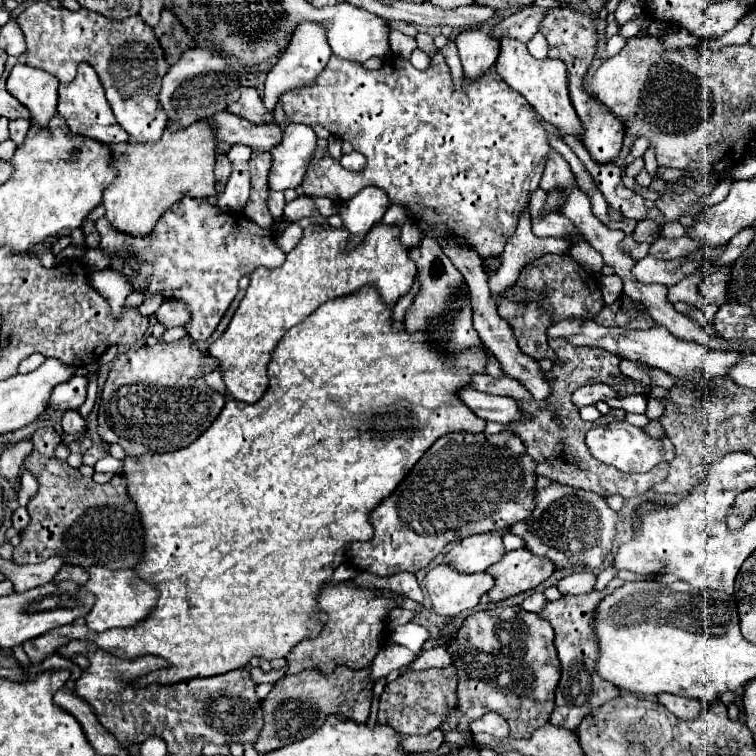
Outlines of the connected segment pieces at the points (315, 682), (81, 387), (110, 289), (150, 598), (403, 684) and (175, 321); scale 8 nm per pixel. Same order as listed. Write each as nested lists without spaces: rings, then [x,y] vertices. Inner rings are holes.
[[[339,666],[329,676],[307,668],[295,676],[281,678],[279,682],[275,682],[273,690],[263,700],[265,724],[257,740],[253,742],[253,748],[259,754],[265,754],[275,748],[303,740],[309,734],[313,734],[323,724],[323,720],[331,714],[365,724],[371,710],[371,688],[373,682],[369,680],[369,668],[351,670],[347,666]]]
[[[73,376],[67,380],[67,384],[59,384],[47,402],[47,408],[53,410],[79,410],[79,406],[85,402],[87,396],[87,378],[85,376]]]
[[[105,268],[91,274],[91,280],[95,282],[97,290],[103,292],[107,302],[113,306],[113,312],[119,314],[119,306],[123,306],[125,298],[135,290],[129,276],[123,276],[123,272],[115,268]]]
[[[87,568],[89,582],[85,588],[95,596],[95,606],[85,616],[87,626],[95,632],[103,632],[109,628],[125,628],[137,624],[147,616],[149,608],[153,608],[157,600],[157,592],[151,590],[151,584],[139,580],[133,570],[109,570],[109,568]]]
[[[447,666],[443,670],[431,668],[431,670],[401,674],[397,680],[393,680],[385,686],[385,690],[379,698],[377,724],[391,726],[401,736],[427,734],[445,720],[445,716],[451,712],[451,708],[457,706],[455,688],[457,688],[457,676],[455,676],[453,666]]]
[[[165,300],[159,310],[155,312],[157,320],[161,324],[165,324],[167,328],[173,328],[173,326],[183,326],[187,322],[191,322],[191,310],[187,308],[187,304],[183,304],[181,300]]]

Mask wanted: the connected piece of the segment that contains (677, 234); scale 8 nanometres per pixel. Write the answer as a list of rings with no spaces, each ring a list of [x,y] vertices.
[[[663,222],[659,226],[659,234],[667,238],[680,238],[687,235],[686,229],[680,222]]]

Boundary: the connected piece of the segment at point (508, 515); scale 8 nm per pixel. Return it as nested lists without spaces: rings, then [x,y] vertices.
[[[451,432],[441,436],[397,486],[397,492],[371,510],[369,522],[375,534],[367,542],[347,544],[347,564],[377,576],[393,576],[403,570],[417,572],[449,542],[511,528],[531,514],[535,498],[533,468],[535,464],[531,464],[523,442],[511,432],[491,436]]]

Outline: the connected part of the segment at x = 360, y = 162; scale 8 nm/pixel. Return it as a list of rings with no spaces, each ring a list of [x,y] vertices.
[[[351,152],[351,154],[345,154],[341,158],[341,166],[345,170],[353,170],[353,172],[359,172],[365,168],[365,156],[359,154],[359,152]]]

